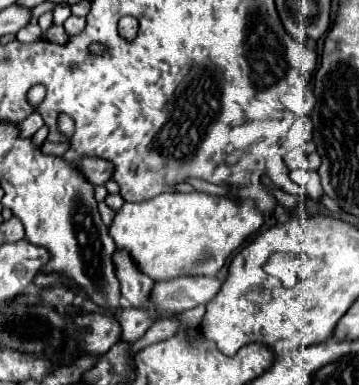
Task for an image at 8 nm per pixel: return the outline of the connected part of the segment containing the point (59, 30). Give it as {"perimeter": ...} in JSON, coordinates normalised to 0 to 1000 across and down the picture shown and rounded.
{"perimeter":[[[148,65],[142,75],[136,75],[125,86],[125,99],[134,106],[142,106],[159,114],[178,114],[189,104],[189,91],[175,78],[178,78],[175,68]]]}

